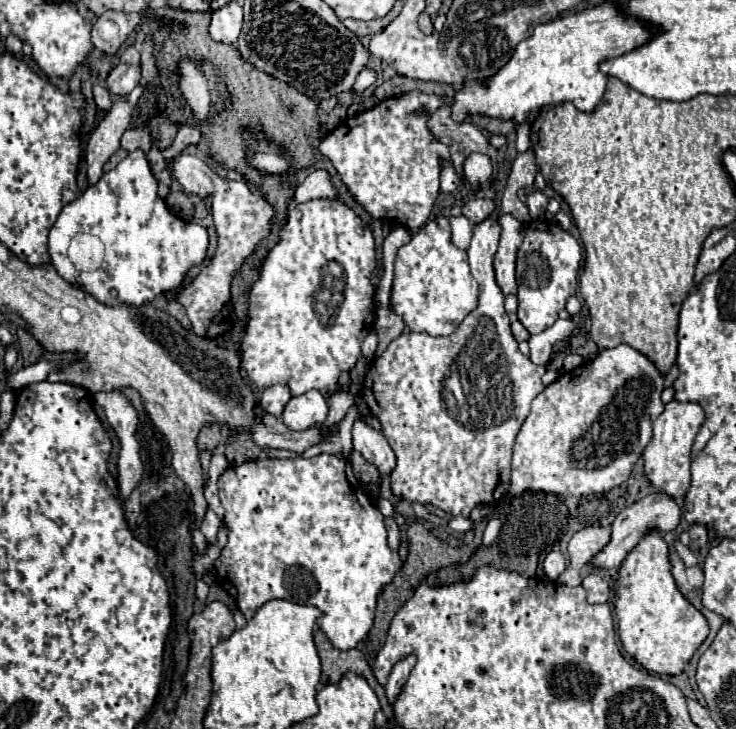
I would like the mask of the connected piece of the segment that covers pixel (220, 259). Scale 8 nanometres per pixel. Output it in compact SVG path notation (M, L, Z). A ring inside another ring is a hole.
M180 154L176 156L172 162L172 174L176 176L176 180L184 186L184 190L188 194L196 194L200 198L210 198L210 212L214 218L214 226L218 232L218 250L214 254L214 258L200 270L200 274L196 278L192 278L192 282L188 284L188 288L182 288L182 292L178 294L178 302L186 308L186 314L192 322L192 330L198 336L206 336L206 338L216 338L224 332L230 330L230 280L234 276L234 272L242 266L244 258L248 258L248 254L252 254L258 246L258 242L262 238L266 238L266 234L272 228L272 220L274 220L274 208L264 200L262 194L258 192L250 192L248 184L242 180L224 180L220 176L216 176L198 156L194 154Z

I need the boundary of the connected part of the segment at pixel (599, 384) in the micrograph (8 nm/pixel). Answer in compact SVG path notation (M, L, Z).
M628 344L600 350L592 362L560 374L534 398L532 410L516 436L511 484L504 500L509 502L514 494L522 494L524 490L540 490L562 496L604 494L626 482L636 460L642 456L652 438L652 420L664 410L664 402L660 398L662 390L664 374L652 360Z

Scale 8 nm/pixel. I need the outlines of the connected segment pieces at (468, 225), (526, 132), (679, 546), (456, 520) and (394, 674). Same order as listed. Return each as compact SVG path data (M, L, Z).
M458 216L458 218L450 218L450 226L452 226L452 242L460 250L466 250L474 234L474 224L466 216Z
M520 124L520 128L518 128L516 148L518 148L518 152L526 152L530 148L530 128L526 124Z
M678 539L675 540L674 547L687 568L697 565L698 557L689 547L683 545Z
M463 516L452 517L449 521L449 527L461 533L465 533L468 530L475 528L477 524L478 521L471 521Z
M408 654L406 658L402 658L400 662L394 664L394 668L392 668L390 676L388 676L388 684L384 686L386 688L386 696L388 696L390 702L394 702L396 696L400 694L400 688L408 680L408 674L414 668L414 664L416 664L416 658L412 654Z

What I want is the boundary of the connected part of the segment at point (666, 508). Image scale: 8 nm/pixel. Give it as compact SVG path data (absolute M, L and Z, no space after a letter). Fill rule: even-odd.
M664 492L648 494L646 498L638 500L630 508L624 508L616 516L616 520L612 522L612 538L598 554L594 554L594 558L590 560L592 568L618 568L622 564L622 560L626 558L626 554L638 544L638 538L642 538L642 534L646 534L646 530L650 530L650 526L658 528L660 532L670 532L680 524L680 520L682 520L682 510L674 498L670 498Z

